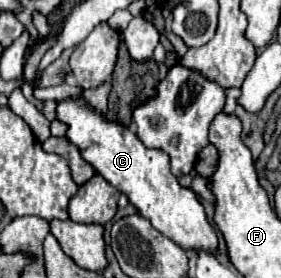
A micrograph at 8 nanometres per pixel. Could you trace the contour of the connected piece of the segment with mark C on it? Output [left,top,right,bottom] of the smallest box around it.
[56,97,218,251]

